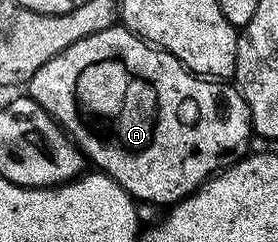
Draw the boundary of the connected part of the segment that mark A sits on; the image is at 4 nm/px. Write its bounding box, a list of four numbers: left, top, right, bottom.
[26,23,254,207]

